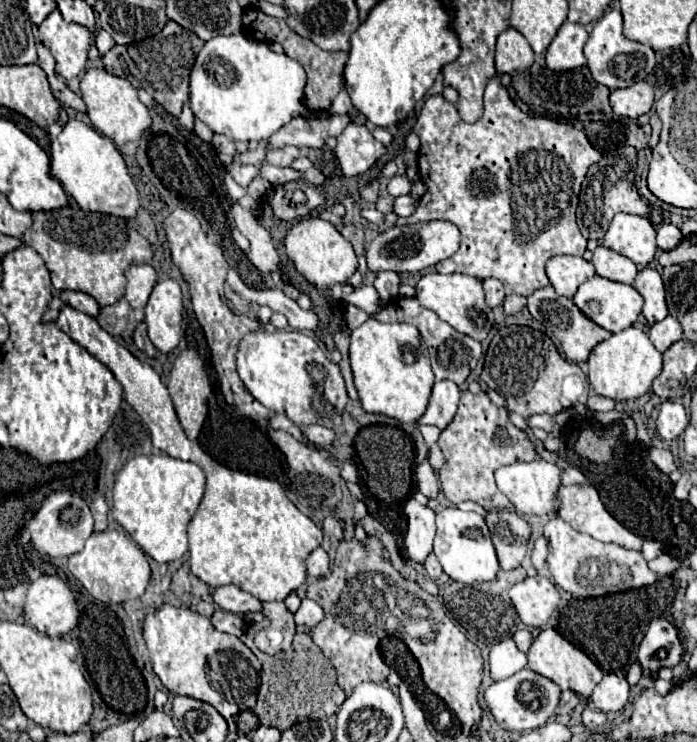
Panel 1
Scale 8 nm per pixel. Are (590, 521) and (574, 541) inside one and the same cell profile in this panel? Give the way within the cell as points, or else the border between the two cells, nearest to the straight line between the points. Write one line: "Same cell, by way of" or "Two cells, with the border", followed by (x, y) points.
Two cells, with the border (555, 515), (568, 522), (575, 530), (589, 534), (595, 540), (641, 551)

